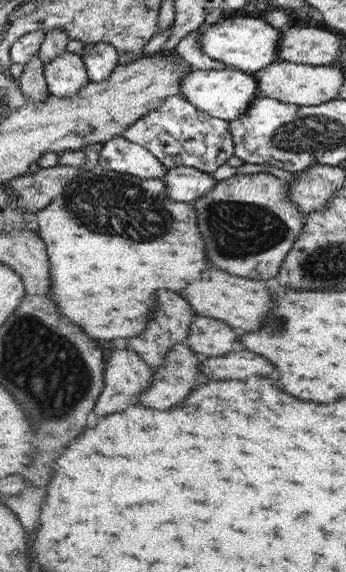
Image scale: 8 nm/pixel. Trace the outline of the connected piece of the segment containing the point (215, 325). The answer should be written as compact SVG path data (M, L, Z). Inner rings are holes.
M195 316L189 324L189 335L184 344L201 357L216 357L238 350L237 334L223 322L205 316Z

